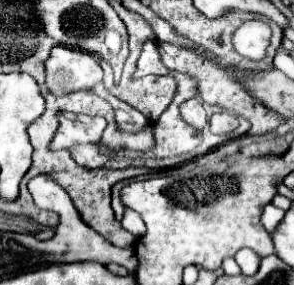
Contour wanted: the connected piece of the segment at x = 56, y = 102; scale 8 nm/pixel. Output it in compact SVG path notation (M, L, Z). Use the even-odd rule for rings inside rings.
M35 19L35 27L39 27L39 31L31 31L31 35L35 35L35 47L31 47L31 77L39 83L41 87L41 93L47 101L47 109L41 117L37 117L31 127L29 127L29 135L31 135L31 145L33 145L33 165L31 165L31 177L35 177L37 173L49 173L53 177L57 177L61 181L61 185L65 187L65 191L71 195L73 199L73 205L75 209L79 211L79 217L91 227L95 229L99 235L103 235L109 243L113 243L115 247L133 247L135 245L135 235L131 235L129 231L125 231L121 227L121 223L115 219L113 215L113 209L111 209L111 187L117 183L115 179L123 181L123 179L131 179L131 173L125 171L95 171L95 169L85 169L85 167L79 167L75 163L75 159L71 157L69 151L51 151L49 149L49 143L59 127L59 119L57 119L57 113L59 111L67 111L67 109L77 109L79 103L79 93L91 93L91 91L77 91L77 93L71 93L71 95L65 95L65 97L57 97L57 95L51 95L43 83L43 71L45 71L45 61L49 57L49 49L55 47L55 41L51 39L51 43L43 43L43 47L39 47L39 35L43 33L41 25L37 23ZM119 175L119 177L117 177Z

